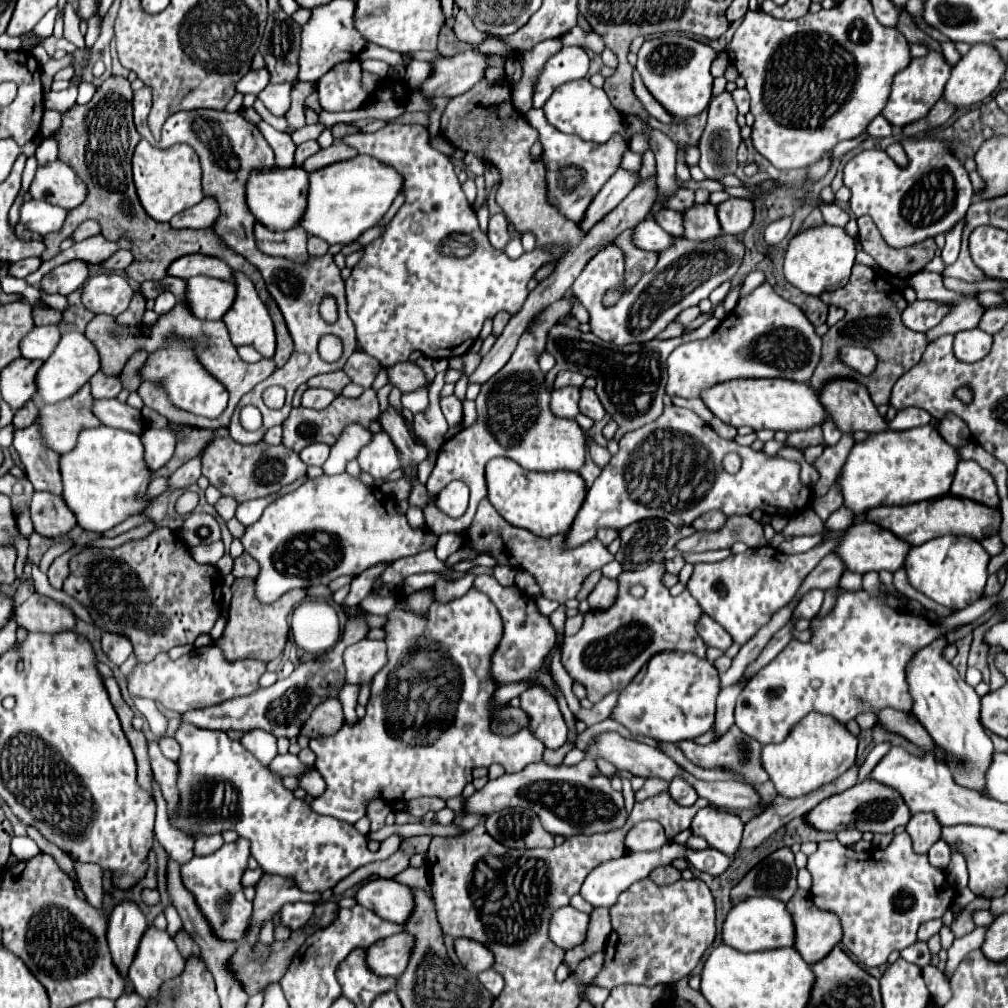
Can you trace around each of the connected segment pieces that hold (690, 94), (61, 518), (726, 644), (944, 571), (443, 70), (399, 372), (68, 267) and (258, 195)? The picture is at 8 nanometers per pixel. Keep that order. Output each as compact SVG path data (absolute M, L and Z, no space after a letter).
M665 33L655 39L647 39L637 53L637 71L649 89L649 93L673 115L679 119L695 117L707 109L711 101L713 77L711 63L719 57L719 53L683 33Z
M33 493L31 519L35 533L45 537L67 535L77 525L75 515L69 511L65 501L49 493Z
M703 615L699 619L697 631L709 647L717 647L721 651L727 651L733 645L733 637L717 621L713 621L709 615Z
M943 535L923 545L911 547L905 557L903 569L913 589L921 591L935 603L957 611L981 599L983 587L987 583L987 563L989 563L989 553L981 547L979 541L969 537Z
M467 49L455 57L439 57L433 61L431 77L421 85L427 97L455 97L469 91L485 77L487 55Z
M409 361L395 363L393 367L389 367L389 369L387 369L387 377L389 377L389 383L391 383L393 387L401 389L403 393L427 385L423 369L421 369L419 365L415 365L415 363L409 363Z
M69 261L65 265L55 267L49 271L41 283L39 289L45 293L59 293L59 295L69 295L75 289L79 289L87 279L87 263L81 261Z
M269 167L269 169L257 169L253 171L253 175L249 175L245 185L245 199L249 211L261 225L269 227L271 231L287 231L299 225L299 219L307 207L307 189L309 189L307 171L299 167L289 169Z

